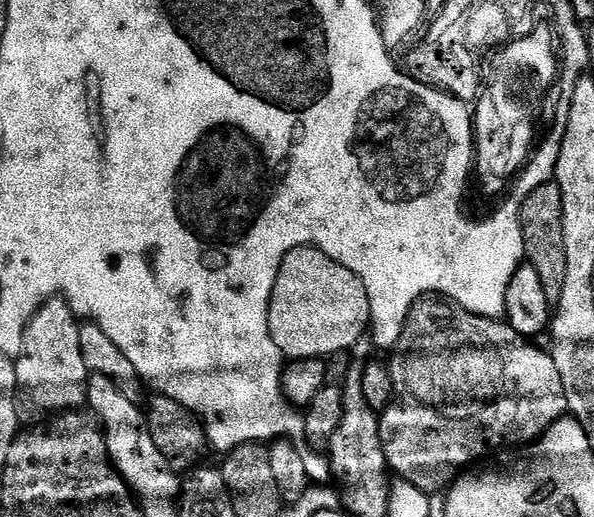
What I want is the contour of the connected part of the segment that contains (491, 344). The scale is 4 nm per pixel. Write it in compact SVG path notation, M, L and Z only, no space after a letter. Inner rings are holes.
M425 296L412 306L412 311L404 325L402 336L398 340L396 349L391 351L390 358L392 358L392 362L387 363L387 368L394 380L394 396L390 405L379 415L382 448L388 461L389 471L397 479L409 481L410 484L414 484L414 487L424 490L429 496L436 496L439 490L440 493L447 491L448 487L460 477L465 468L479 463L476 462L479 458L484 458L487 454L492 454L495 450L502 449L503 446L520 448L525 444L535 442L559 418L563 418L568 414L566 388L562 388L562 376L558 376L558 364L554 364L551 353L547 349L539 350L536 344L533 344L529 339L523 338L518 332L514 332L514 328L508 325L507 321L478 316L466 308L457 306L455 302L445 300L440 296Z

